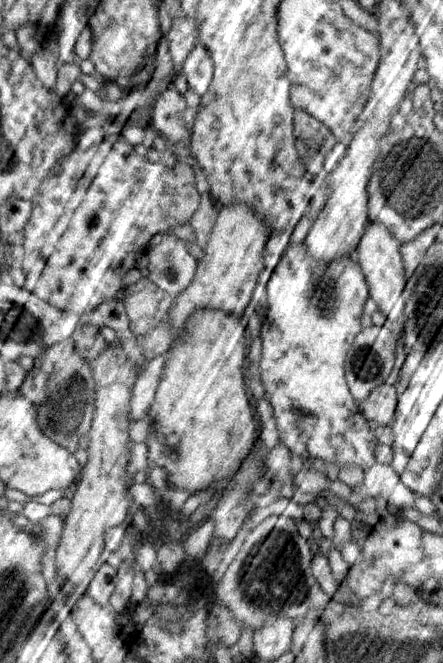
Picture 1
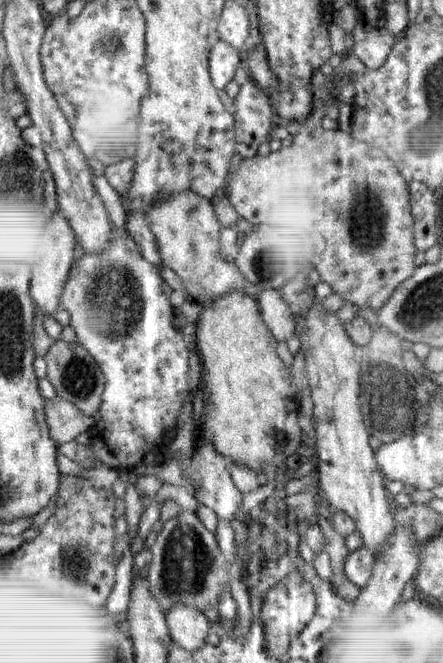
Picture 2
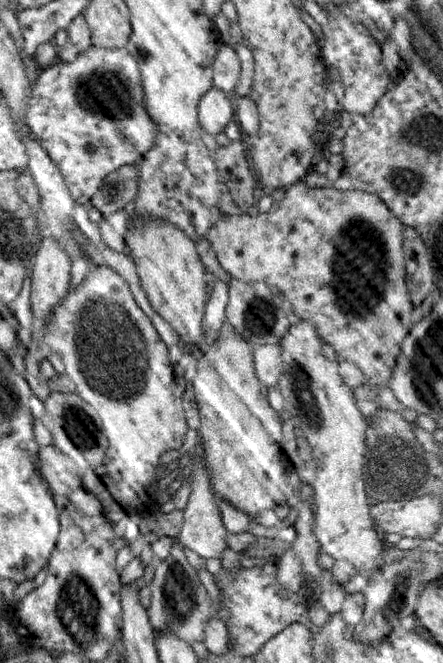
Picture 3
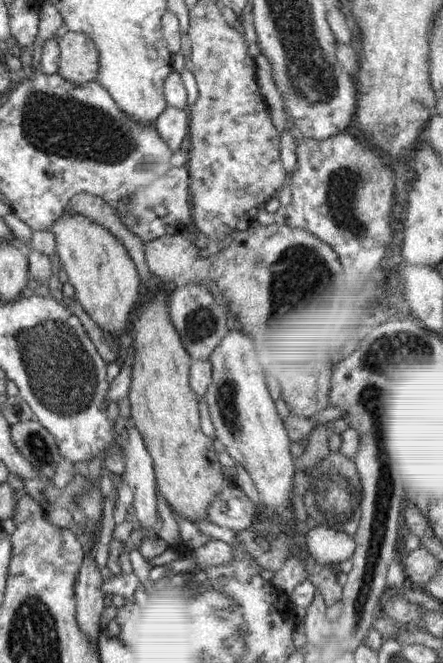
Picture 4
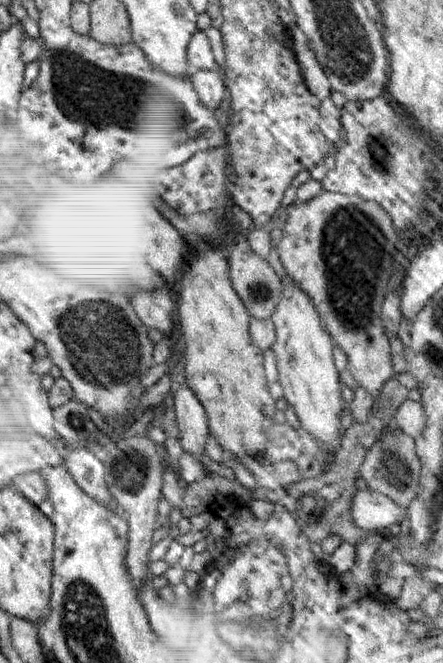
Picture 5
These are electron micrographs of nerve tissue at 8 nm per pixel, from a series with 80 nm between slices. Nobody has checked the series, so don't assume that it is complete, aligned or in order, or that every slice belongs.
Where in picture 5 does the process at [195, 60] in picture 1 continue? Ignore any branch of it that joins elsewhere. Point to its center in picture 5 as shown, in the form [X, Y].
[211, 88]

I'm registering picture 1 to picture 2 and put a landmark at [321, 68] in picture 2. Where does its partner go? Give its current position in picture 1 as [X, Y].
[101, 77]

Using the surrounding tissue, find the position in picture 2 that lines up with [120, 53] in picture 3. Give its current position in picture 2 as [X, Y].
[128, 0]

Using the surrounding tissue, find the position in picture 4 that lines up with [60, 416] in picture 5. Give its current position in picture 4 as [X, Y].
[20, 432]

